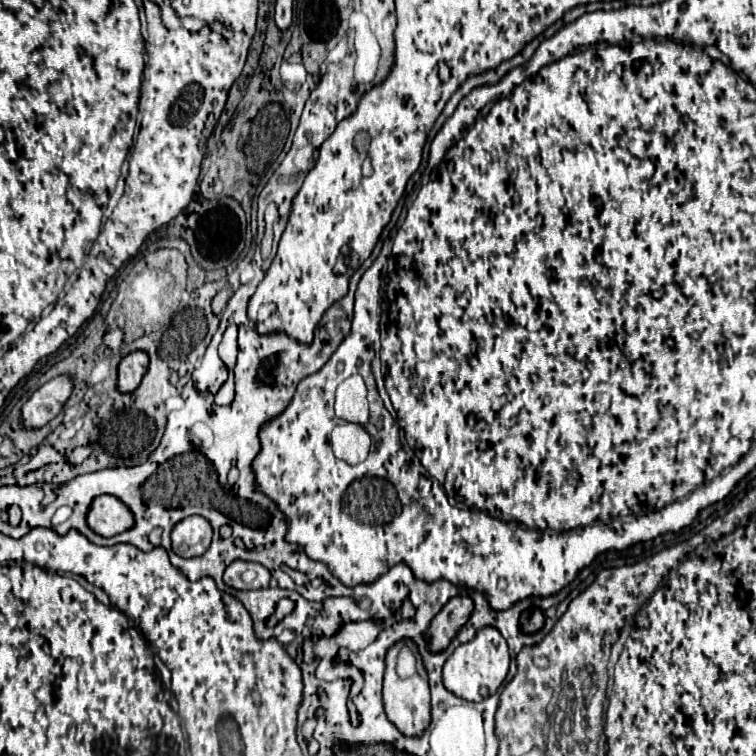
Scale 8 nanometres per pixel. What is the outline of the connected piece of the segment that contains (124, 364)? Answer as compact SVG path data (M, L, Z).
M136 350L132 354L128 354L126 358L122 358L120 366L118 366L118 388L120 392L134 392L138 388L138 384L142 382L146 370L148 370L148 354L142 350Z

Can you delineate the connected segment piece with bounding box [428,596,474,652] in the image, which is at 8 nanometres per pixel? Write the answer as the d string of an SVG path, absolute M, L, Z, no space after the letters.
M454 596L448 600L448 604L444 604L444 608L434 616L428 630L428 636L430 636L428 644L432 652L440 652L450 644L458 628L462 628L468 622L472 608L474 608L474 602L470 596Z

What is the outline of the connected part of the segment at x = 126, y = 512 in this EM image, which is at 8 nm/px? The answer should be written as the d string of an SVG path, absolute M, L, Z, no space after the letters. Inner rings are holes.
M104 494L92 502L88 524L96 534L116 536L134 526L134 514L122 500L118 500L116 496Z

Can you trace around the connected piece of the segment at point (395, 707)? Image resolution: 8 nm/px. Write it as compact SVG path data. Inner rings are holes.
M396 642L394 646L390 646L390 650L386 652L386 672L384 672L384 684L382 684L382 700L384 700L384 710L388 720L392 720L398 730L406 736L420 736L428 724L430 724L430 688L428 688L428 674L426 668L422 664L422 660L418 660L416 672L402 680L396 674L396 656L400 650L402 642Z

